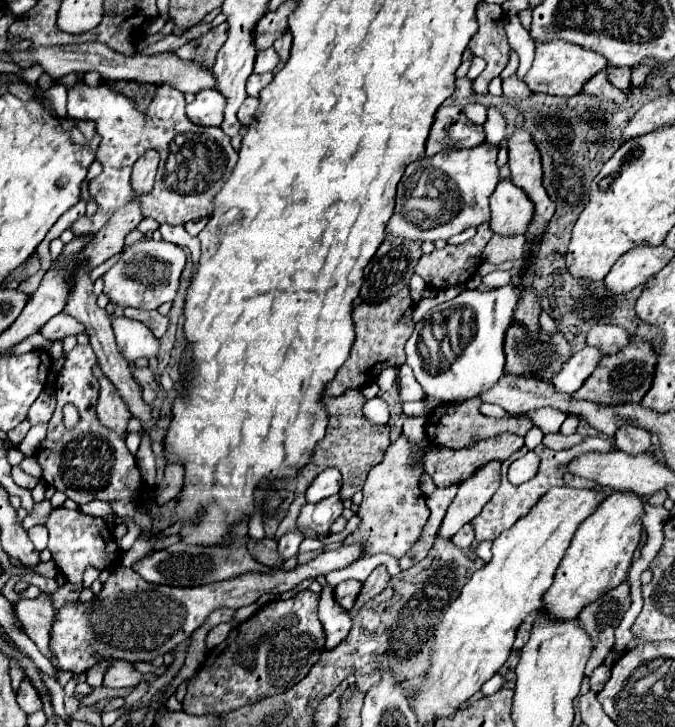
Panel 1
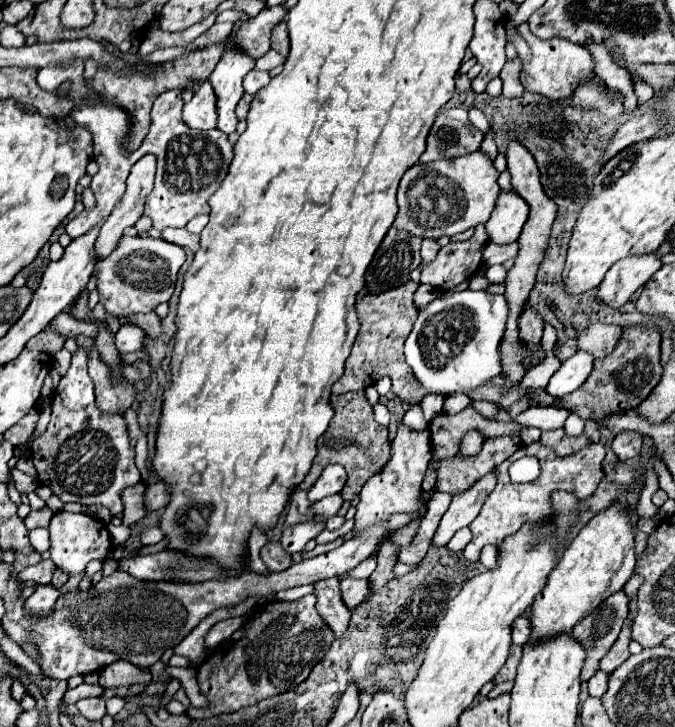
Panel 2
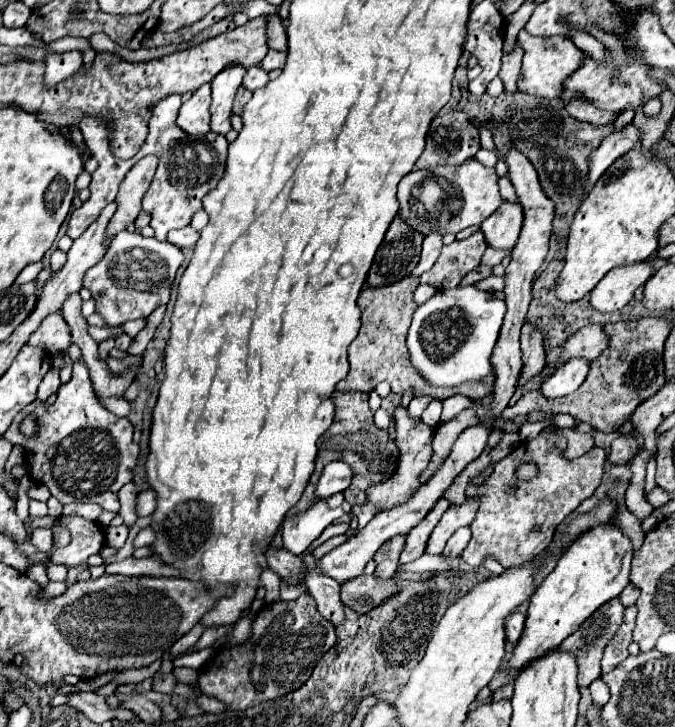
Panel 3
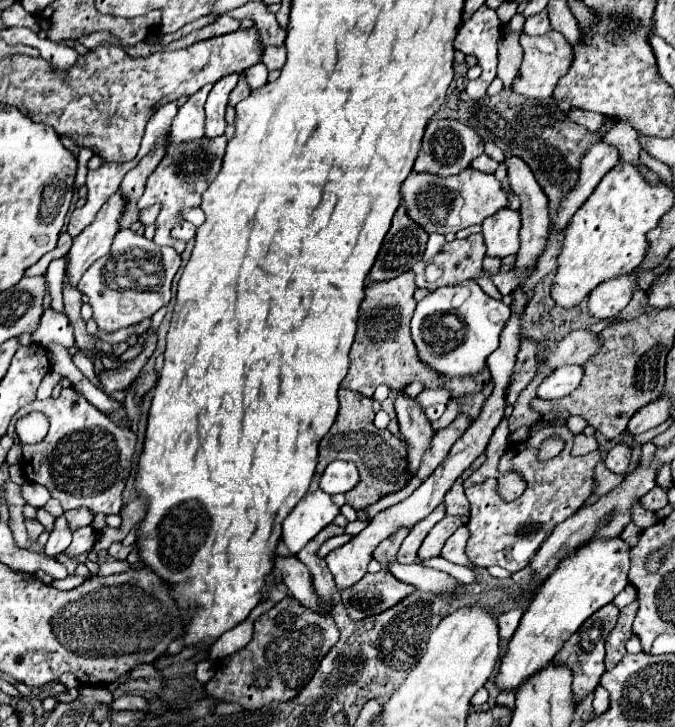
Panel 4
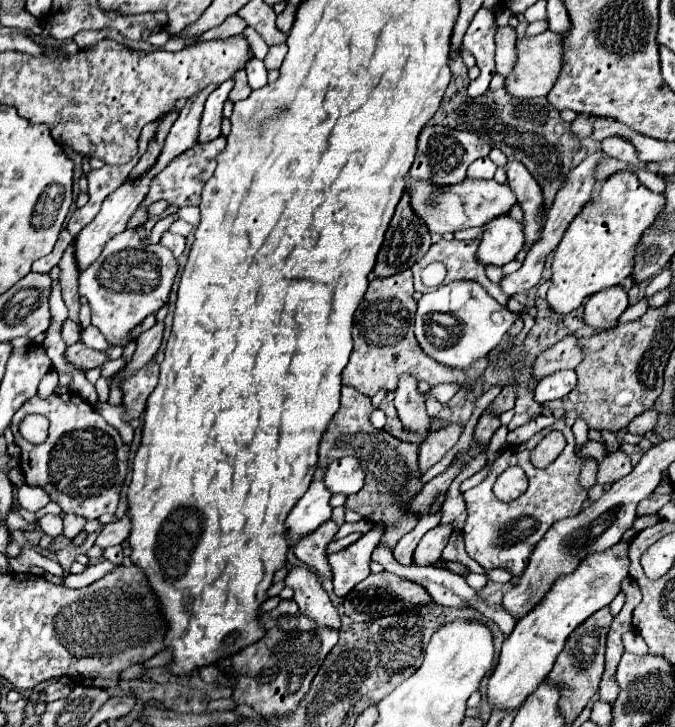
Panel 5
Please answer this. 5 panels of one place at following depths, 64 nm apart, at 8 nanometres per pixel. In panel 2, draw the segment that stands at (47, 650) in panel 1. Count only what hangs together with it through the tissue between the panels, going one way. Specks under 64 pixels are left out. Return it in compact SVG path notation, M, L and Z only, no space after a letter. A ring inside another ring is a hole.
M50 584L48 586L36 586L34 594L30 598L26 598L24 608L30 616L48 616L52 612L58 596L60 596L58 588L50 586Z

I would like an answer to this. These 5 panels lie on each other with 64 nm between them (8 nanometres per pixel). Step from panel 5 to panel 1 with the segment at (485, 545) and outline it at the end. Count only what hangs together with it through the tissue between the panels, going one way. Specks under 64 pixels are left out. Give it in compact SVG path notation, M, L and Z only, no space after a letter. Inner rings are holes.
M586 436L580 444L576 444L576 446L572 446L572 448L568 448L568 450L560 450L560 452L556 452L556 450L550 450L550 448L546 448L544 444L540 444L540 446L536 446L534 448L534 452L538 454L538 458L540 458L540 468L538 468L538 474L532 478L532 480L528 480L528 482L524 482L524 484L518 484L518 486L514 486L514 484L510 484L508 482L508 478L506 478L506 472L508 472L508 466L514 462L514 460L518 460L518 458L522 458L526 452L528 452L528 448L524 446L524 448L520 448L518 452L514 452L508 460L504 460L504 464L502 464L502 482L500 482L500 488L496 490L496 494L492 496L492 500L482 508L482 512L472 520L472 524L474 524L474 530L476 530L476 540L474 540L474 544L472 544L472 552L474 552L474 548L476 548L476 544L480 542L480 540L494 540L494 538L498 538L500 536L500 532L504 532L506 528L510 528L518 518L522 518L536 502L538 502L538 498L540 496L544 496L552 486L574 486L574 488L590 488L590 486L594 486L596 482L592 482L592 480L584 480L584 478L578 478L578 476L572 476L572 474L568 474L568 472L562 472L562 470L558 470L558 466L560 464L566 464L566 462L570 462L572 458L576 458L576 456L580 456L582 452L588 452L588 450L604 450L604 448L612 448L614 446L614 442L610 442L610 440L602 440L600 436Z

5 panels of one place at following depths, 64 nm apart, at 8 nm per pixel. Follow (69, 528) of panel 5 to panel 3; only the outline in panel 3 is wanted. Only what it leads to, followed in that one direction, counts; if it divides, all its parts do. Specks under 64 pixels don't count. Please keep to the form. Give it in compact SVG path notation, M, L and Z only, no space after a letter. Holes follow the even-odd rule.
M86 502L71 503L64 506L64 514L76 514L76 516L88 518L90 521L98 520L102 511L103 509L99 505Z

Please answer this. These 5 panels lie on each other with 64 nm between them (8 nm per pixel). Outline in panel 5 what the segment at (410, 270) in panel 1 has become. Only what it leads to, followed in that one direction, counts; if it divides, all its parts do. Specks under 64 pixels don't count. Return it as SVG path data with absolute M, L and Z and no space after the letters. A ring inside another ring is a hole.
M404 194L402 200L398 202L398 206L396 206L396 212L394 212L392 222L390 222L386 236L384 236L384 244L378 252L378 260L376 260L376 266L374 266L376 278L386 278L386 276L408 270L418 258L422 258L426 254L428 248L430 248L430 232L428 232L426 224L410 210L408 194Z

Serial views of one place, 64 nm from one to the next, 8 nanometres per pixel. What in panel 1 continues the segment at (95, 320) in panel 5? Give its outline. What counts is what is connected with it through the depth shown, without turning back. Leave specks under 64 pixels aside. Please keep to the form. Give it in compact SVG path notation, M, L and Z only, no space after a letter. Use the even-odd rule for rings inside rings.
M152 238L140 240L120 254L120 260L104 274L104 292L110 302L120 306L134 306L142 310L156 310L164 302L172 302L178 286L180 274L186 264L186 254L180 246L170 242L156 242Z

